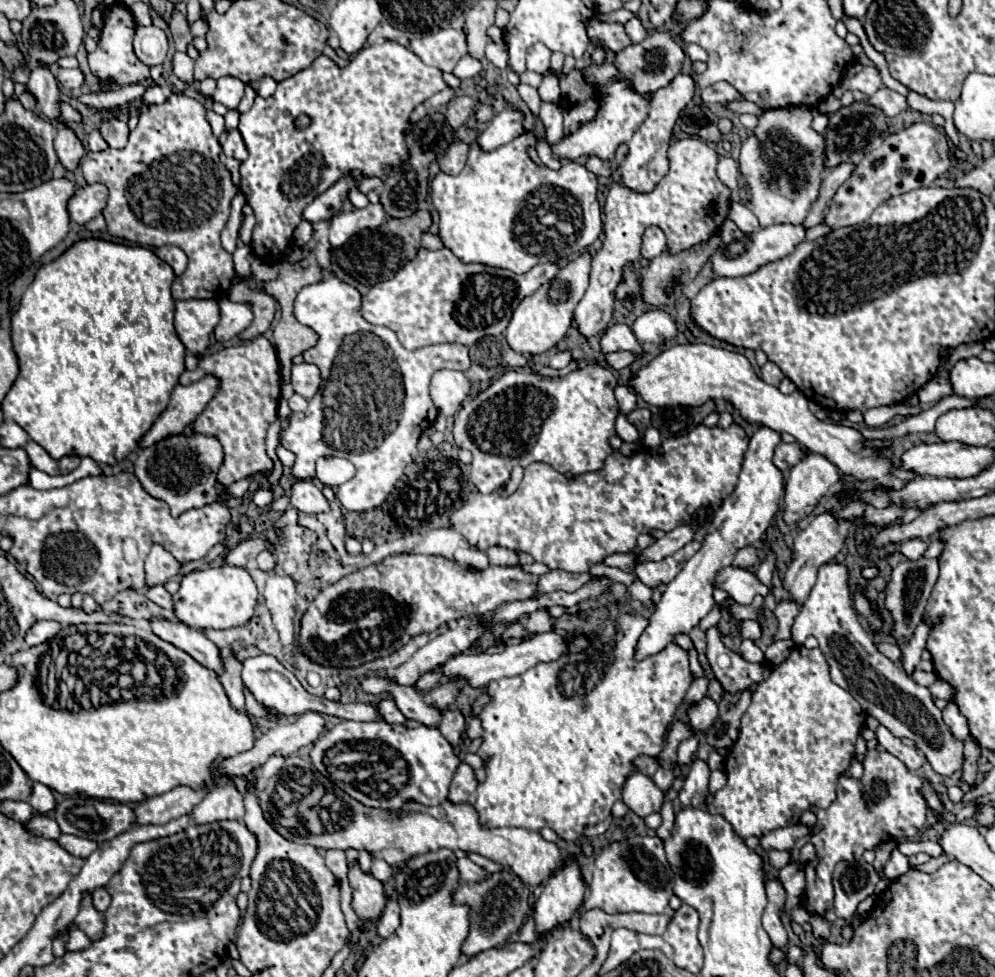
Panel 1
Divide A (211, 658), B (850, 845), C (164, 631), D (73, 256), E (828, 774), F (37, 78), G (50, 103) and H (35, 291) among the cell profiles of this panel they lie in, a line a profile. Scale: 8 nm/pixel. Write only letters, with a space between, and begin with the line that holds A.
A C
B
D H
E
F G

